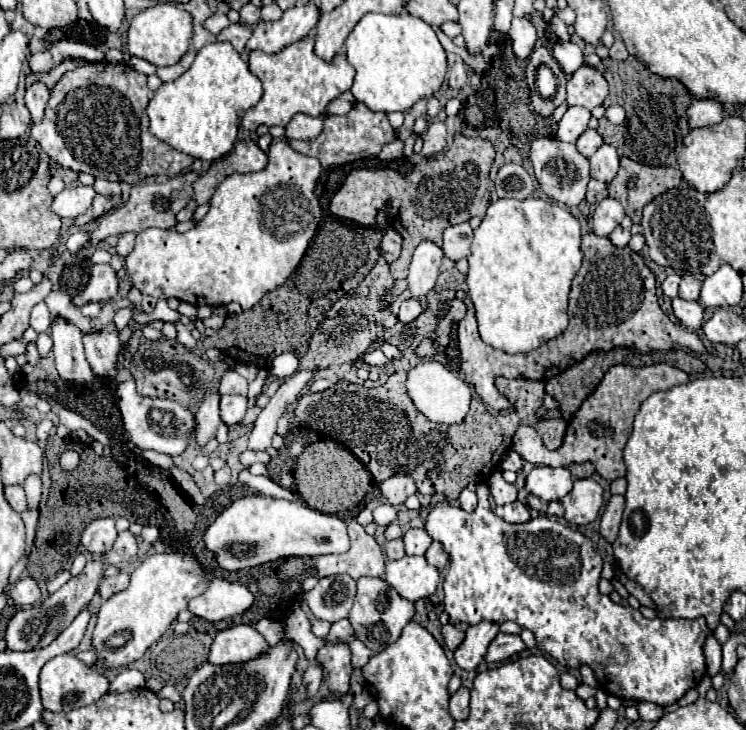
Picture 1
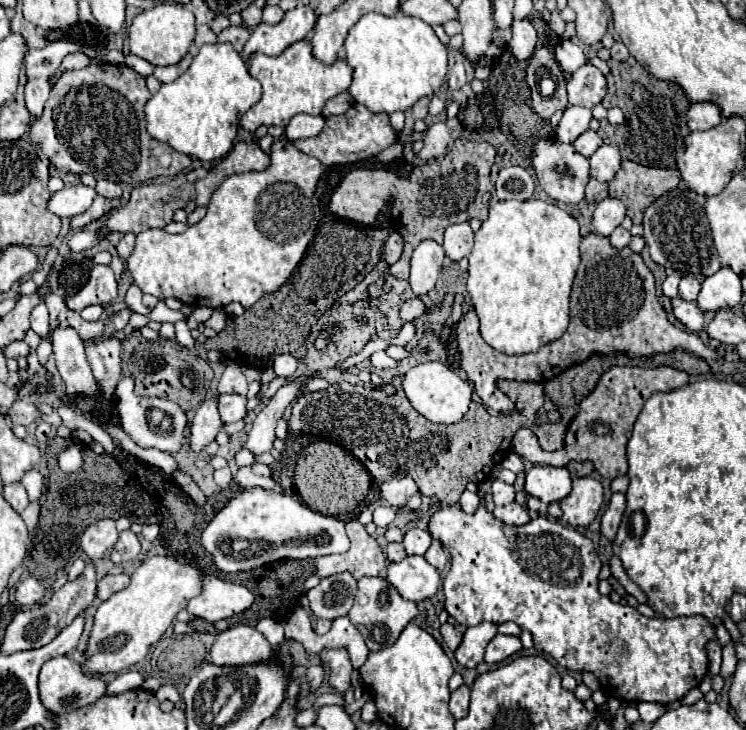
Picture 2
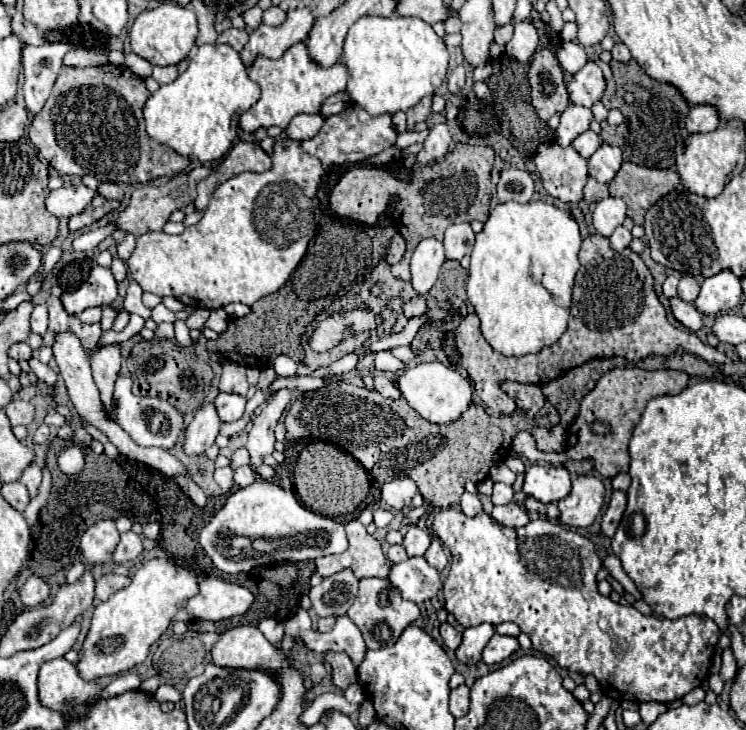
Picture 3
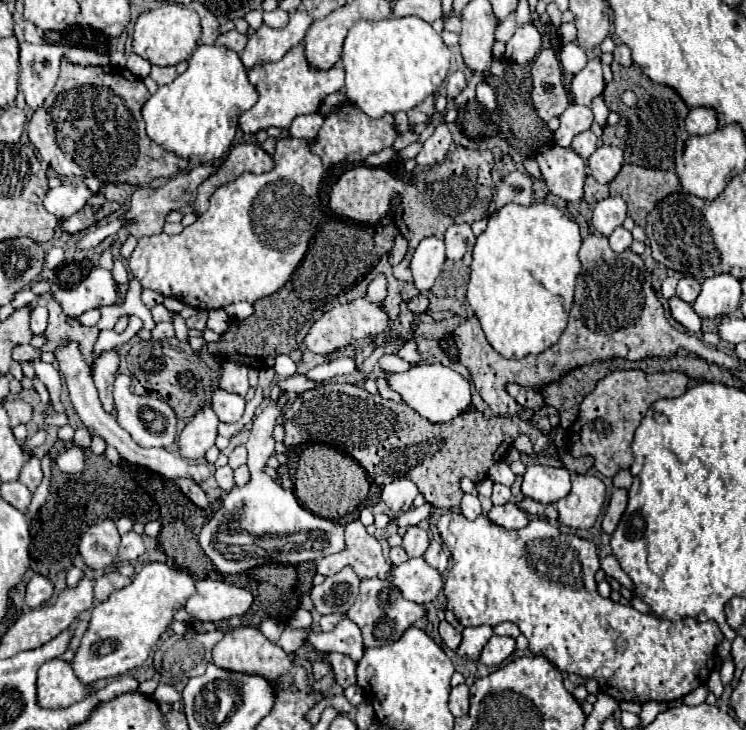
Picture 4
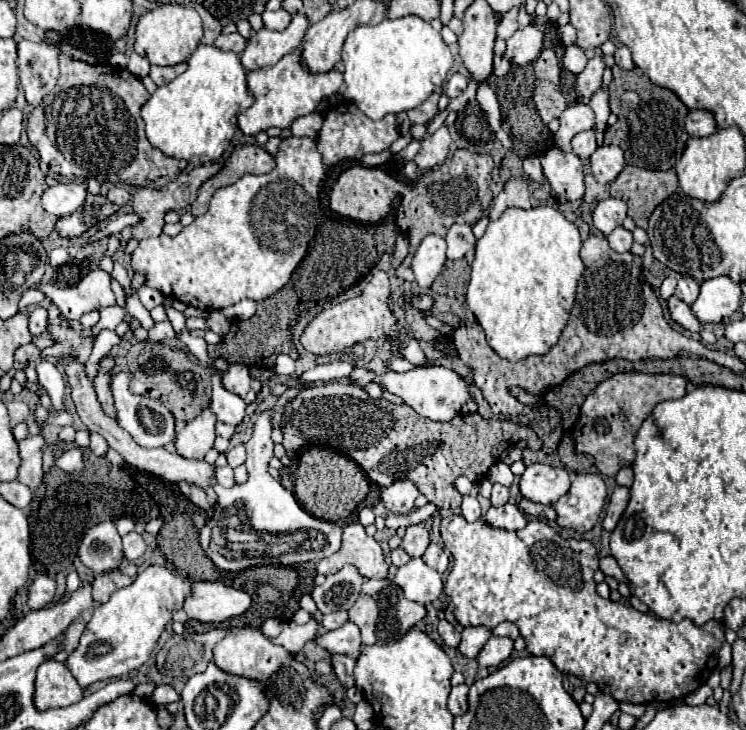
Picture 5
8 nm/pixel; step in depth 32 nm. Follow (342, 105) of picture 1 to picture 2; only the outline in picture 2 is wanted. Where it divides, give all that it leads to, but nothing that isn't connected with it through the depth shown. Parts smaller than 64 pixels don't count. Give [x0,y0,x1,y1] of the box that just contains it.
[322,92,352,118]

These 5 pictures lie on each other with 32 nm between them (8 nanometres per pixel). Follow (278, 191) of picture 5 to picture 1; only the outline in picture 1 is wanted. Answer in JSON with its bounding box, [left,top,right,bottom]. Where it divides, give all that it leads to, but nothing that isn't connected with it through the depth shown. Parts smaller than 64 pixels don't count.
[126,138,322,308]

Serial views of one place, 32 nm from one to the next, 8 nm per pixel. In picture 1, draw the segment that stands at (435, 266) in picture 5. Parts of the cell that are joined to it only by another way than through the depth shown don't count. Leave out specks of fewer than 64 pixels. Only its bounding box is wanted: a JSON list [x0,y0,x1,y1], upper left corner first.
[408,242,444,298]

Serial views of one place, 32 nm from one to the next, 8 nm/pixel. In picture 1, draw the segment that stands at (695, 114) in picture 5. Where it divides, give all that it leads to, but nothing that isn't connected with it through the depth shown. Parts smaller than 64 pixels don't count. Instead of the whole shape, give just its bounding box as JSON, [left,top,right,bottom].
[688,100,724,128]

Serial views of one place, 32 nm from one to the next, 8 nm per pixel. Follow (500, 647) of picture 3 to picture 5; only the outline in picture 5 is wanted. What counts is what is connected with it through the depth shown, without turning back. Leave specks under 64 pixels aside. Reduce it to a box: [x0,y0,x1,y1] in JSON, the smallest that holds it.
[476,636,514,668]

